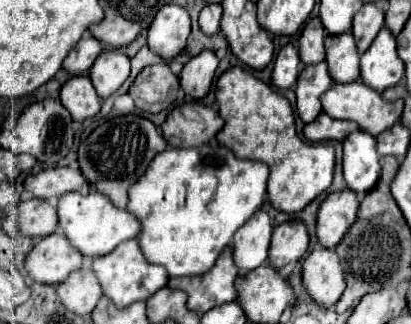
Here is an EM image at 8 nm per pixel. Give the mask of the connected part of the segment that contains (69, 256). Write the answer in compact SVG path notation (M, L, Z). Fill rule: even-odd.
M63 232L41 238L25 262L29 276L43 284L59 284L79 266L83 266L83 254L71 246Z

